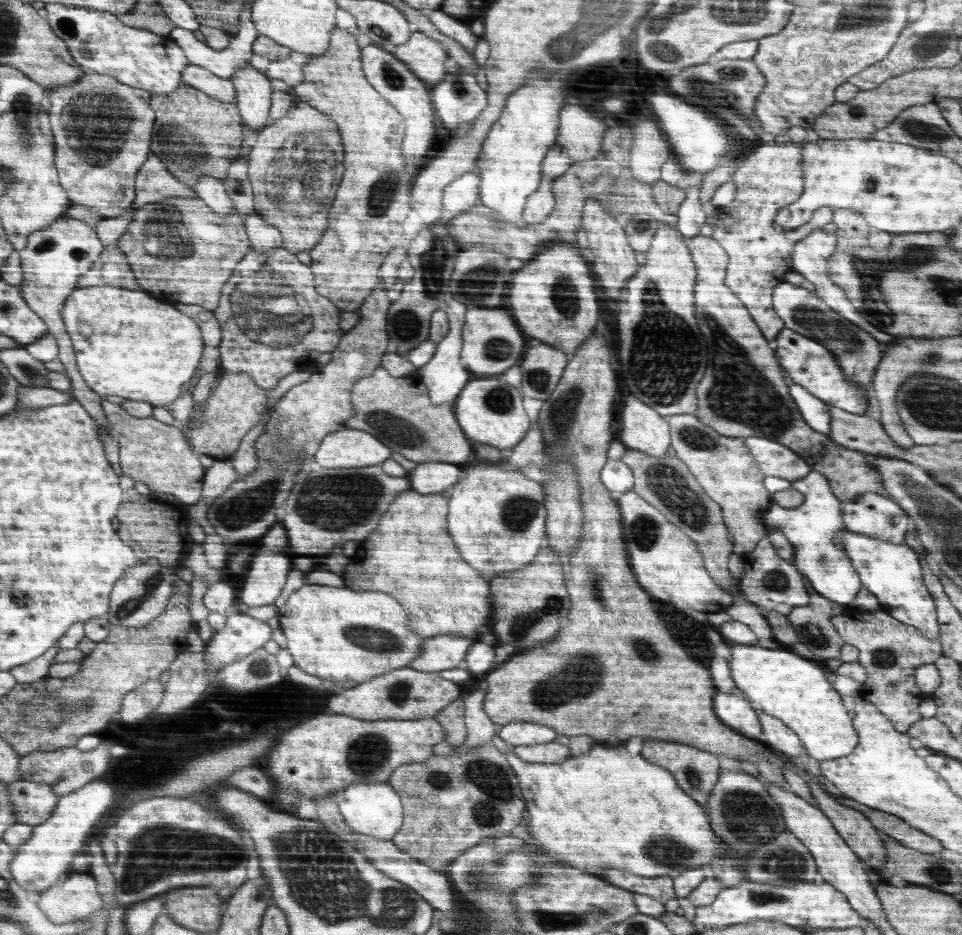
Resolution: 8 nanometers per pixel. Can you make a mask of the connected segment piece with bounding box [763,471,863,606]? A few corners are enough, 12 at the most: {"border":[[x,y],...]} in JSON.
{"border":[[820,472],[790,482],[796,508],[764,512],[820,596],[848,606],[863,586],[837,541],[842,502]]}

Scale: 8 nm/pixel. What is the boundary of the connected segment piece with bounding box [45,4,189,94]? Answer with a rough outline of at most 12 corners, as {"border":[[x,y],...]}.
{"border":[[46,4],[86,72],[170,94],[189,65],[169,35]]}

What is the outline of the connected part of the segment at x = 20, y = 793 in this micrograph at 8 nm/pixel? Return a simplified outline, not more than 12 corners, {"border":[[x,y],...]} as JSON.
{"border":[[8,783],[16,823],[45,823],[60,799],[47,784]]}

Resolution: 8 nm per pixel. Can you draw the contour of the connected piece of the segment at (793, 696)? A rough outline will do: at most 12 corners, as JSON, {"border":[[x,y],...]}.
{"border":[[730,642],[730,674],[817,761],[858,735],[840,694],[810,660]]}

